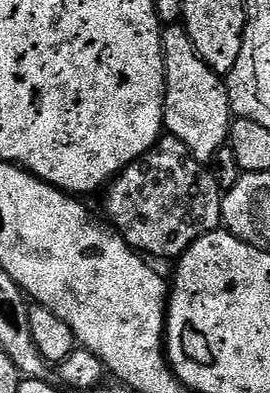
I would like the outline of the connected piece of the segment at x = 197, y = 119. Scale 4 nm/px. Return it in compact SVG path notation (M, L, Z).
M182 24L166 26L163 34L163 66L167 76L167 94L163 96L163 128L168 134L181 143L193 155L193 159L209 163L219 149L228 144L231 135L231 112L228 82L220 74L214 73L209 66L197 55L197 47L193 47L193 39L189 39L186 29Z

